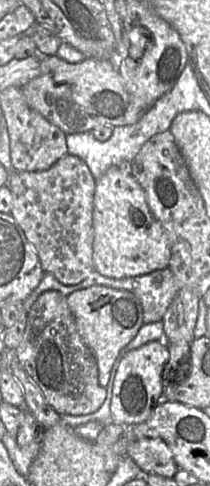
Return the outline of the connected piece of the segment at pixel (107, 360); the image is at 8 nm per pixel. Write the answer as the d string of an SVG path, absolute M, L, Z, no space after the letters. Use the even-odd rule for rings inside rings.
M100 285L74 291L66 297L66 300L73 314L76 330L97 362L99 384L106 387L119 352L134 339L144 324L141 302L127 290Z

